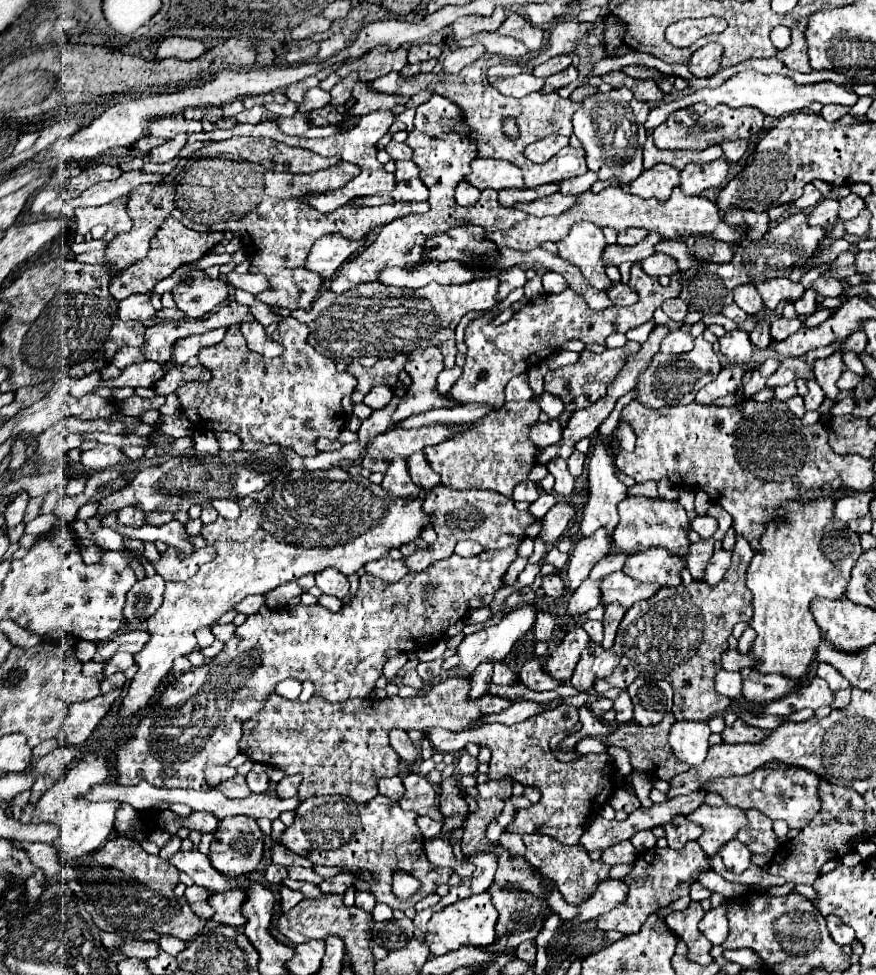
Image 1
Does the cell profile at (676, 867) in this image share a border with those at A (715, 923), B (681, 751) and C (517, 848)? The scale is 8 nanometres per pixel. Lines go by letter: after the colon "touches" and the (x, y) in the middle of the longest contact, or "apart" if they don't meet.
A: apart
B: apart
C: apart

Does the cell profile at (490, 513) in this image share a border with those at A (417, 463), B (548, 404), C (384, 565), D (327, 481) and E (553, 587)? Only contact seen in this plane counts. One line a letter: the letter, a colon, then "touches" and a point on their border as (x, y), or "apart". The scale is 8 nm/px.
A: touches (435, 486)
B: apart
C: touches (406, 565)
D: touches (422, 508)
E: apart

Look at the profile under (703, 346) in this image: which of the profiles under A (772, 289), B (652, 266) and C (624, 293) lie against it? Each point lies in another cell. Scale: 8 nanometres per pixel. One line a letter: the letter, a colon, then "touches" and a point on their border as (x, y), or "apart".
A: apart
B: apart
C: apart

